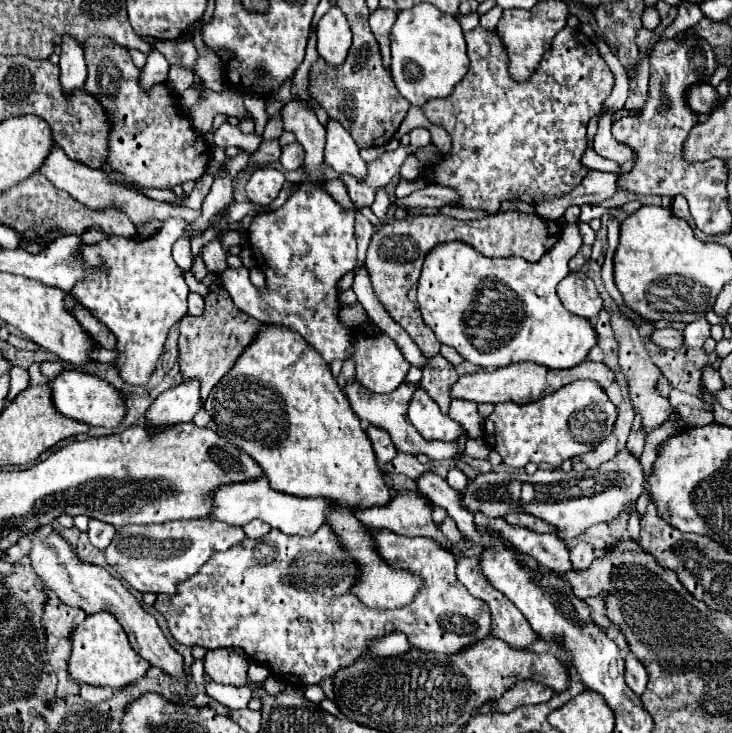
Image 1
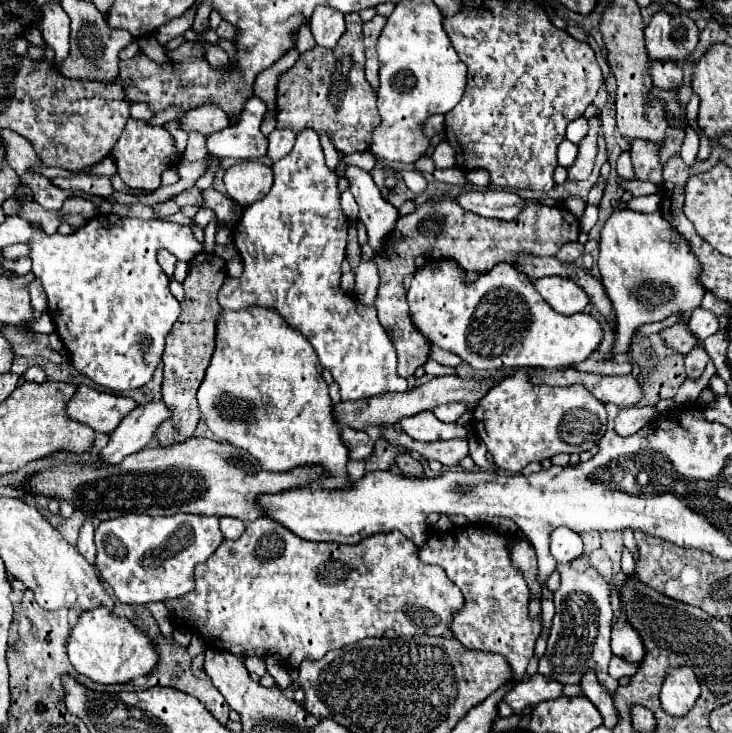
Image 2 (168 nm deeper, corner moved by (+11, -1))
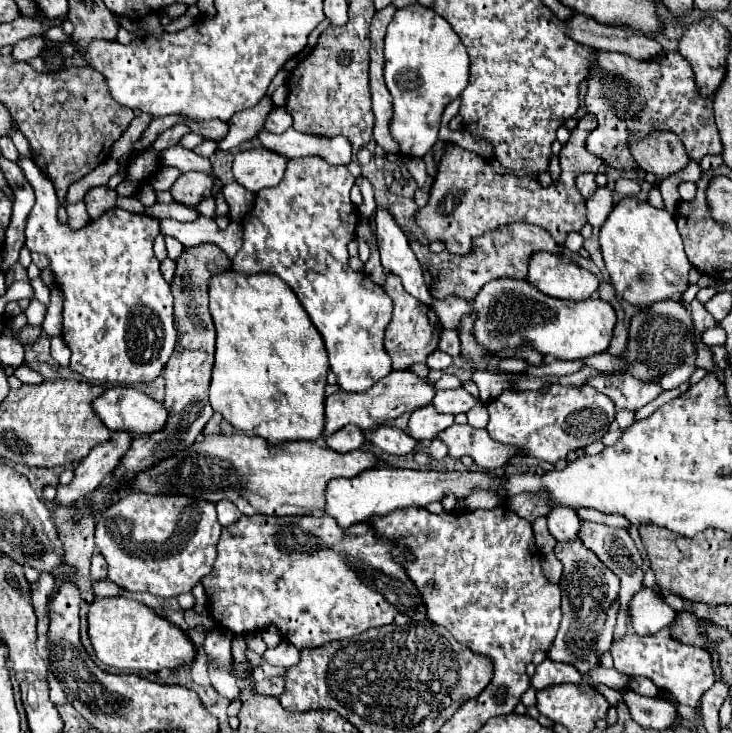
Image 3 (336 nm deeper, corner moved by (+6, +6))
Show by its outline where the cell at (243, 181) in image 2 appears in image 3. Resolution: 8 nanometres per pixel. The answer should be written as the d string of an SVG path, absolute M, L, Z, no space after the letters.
M258 146L240 152L234 158L232 170L236 182L256 194L262 188L272 188L280 184L286 170L286 162L288 158L284 154L274 154L264 146Z

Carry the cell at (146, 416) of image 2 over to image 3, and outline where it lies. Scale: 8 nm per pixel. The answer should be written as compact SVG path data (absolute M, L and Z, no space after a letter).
M114 432L110 442L104 442L90 450L90 454L74 468L74 478L68 486L56 486L56 506L70 506L88 496L98 486L106 484L118 466L122 454L130 448L132 436L128 432Z

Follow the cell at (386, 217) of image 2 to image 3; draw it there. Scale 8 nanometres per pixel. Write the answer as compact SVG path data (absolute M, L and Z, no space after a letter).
M378 206L376 222L376 236L378 236L378 250L382 258L382 266L390 272L400 276L402 286L408 294L412 294L422 304L432 306L432 296L424 284L420 262L414 258L414 252L408 244L406 234L396 224L394 216Z

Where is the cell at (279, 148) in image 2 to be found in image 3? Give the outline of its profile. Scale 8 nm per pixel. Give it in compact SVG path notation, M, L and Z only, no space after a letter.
M280 106L278 110L272 110L266 116L266 122L264 122L264 130L270 130L274 134L282 134L290 126L292 126L292 116L290 116L290 112L284 106Z

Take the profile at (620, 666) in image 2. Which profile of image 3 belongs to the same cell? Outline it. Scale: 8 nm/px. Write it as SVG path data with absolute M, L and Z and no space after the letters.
M628 614L628 626L626 626L626 634L622 638L616 638L610 646L610 654L614 658L614 668L630 678L634 676L644 676L650 678L660 690L668 690L672 692L672 696L688 706L696 706L696 702L700 700L700 696L712 688L714 684L714 672L712 672L712 660L710 654L704 648L698 646L690 646L690 644L682 644L678 642L670 630L660 630L654 634L646 634L640 636L634 632L632 628L632 616Z

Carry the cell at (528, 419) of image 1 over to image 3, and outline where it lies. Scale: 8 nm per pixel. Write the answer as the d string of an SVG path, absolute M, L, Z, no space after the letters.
M554 384L546 392L542 392L542 390L536 390L536 392L532 392L532 390L506 390L496 400L488 402L488 412L490 412L490 422L488 422L486 430L492 440L520 446L532 458L556 464L560 458L566 458L566 454L570 450L586 448L588 444L600 440L608 432L610 424L614 422L616 410L614 410L614 402L608 396L594 390L592 386L572 388L572 386Z

